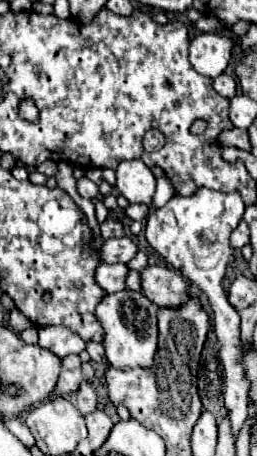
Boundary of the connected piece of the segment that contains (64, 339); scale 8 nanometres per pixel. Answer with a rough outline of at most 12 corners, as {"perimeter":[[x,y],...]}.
{"perimeter":[[39,327],[39,347],[57,357],[81,353],[85,341],[67,327]]}

